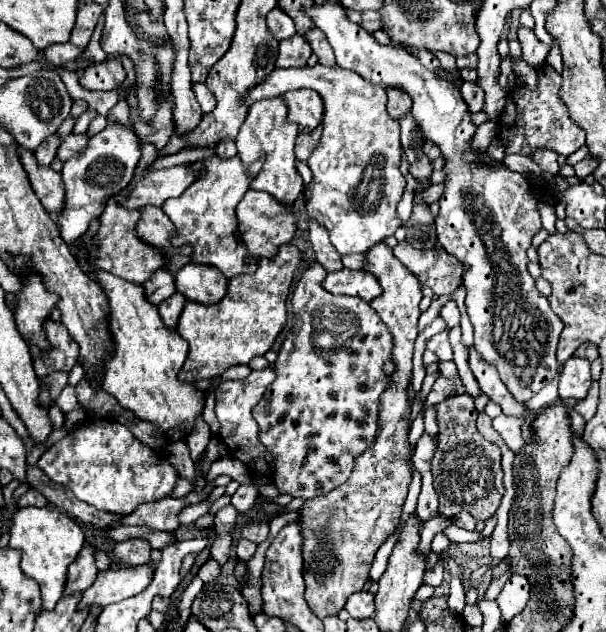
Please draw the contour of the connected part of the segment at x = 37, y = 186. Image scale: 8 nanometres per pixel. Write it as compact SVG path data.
M22 150L22 166L26 168L28 180L36 192L36 196L40 198L42 206L56 216L62 206L64 206L64 186L62 186L62 176L58 172L54 172L52 168L38 168L38 164L34 164L34 154Z

